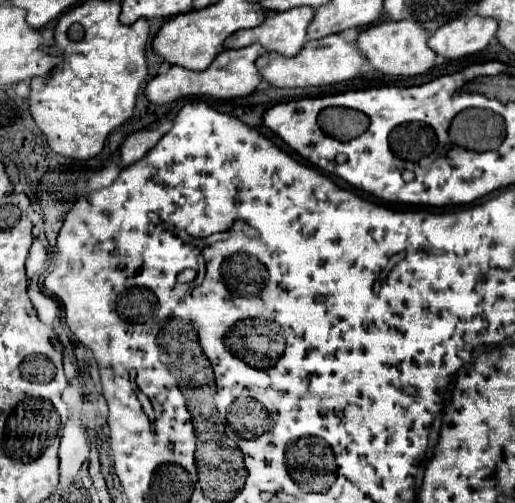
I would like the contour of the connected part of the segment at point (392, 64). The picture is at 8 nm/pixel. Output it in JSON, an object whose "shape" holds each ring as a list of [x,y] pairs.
{"shape":[[[383,21],[379,25],[367,27],[359,33],[355,41],[367,63],[385,75],[419,75],[433,67],[435,53],[427,47],[427,33],[415,25],[415,21]]]}

